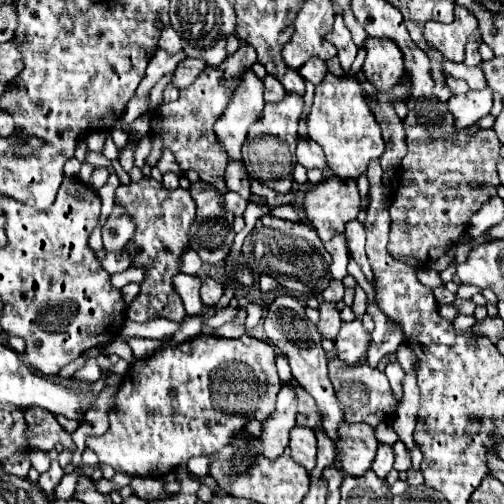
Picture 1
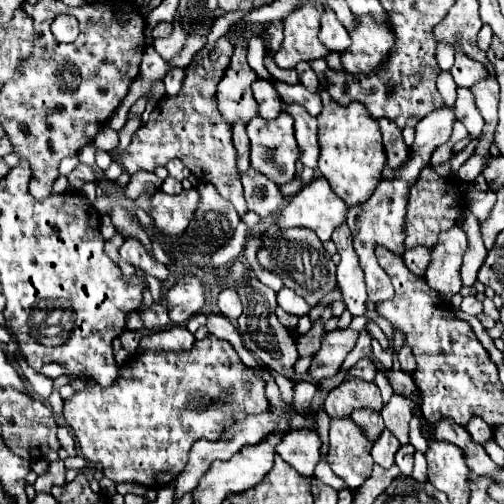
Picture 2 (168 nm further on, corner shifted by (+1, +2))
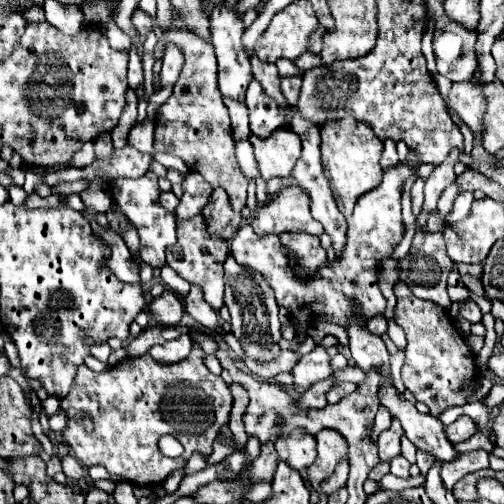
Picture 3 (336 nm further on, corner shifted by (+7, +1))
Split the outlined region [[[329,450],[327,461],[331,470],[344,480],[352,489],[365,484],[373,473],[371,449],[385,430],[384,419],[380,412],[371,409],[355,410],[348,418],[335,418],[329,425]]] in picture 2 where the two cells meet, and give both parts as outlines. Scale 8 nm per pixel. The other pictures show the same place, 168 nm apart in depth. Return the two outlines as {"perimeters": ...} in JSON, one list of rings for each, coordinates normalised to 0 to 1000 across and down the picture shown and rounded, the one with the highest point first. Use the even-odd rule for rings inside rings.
{"perimeters":[[[[736,812],[704,813],[692,827],[720,853],[726,871],[738,881],[750,875],[758,855],[764,853],[762,831],[750,815]]],[[[694,827],[659,831],[653,845],[651,921],[694,968],[710,970],[740,938],[740,883]]]]}

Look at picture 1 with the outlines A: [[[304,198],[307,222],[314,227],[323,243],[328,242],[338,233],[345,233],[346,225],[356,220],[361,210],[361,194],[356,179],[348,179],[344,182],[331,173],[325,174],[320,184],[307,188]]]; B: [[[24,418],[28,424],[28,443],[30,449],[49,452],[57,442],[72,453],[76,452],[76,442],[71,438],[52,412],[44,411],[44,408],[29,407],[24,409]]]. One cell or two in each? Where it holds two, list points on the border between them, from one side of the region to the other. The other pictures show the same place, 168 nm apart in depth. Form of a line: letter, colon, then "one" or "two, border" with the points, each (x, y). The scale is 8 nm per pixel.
A: one
B: one

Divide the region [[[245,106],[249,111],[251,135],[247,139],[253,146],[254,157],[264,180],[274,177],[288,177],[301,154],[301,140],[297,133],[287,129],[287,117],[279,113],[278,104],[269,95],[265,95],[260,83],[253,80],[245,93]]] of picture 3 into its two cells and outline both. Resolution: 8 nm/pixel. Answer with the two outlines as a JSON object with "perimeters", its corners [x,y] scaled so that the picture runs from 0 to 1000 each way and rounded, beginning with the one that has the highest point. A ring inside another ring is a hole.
{"perimeters":[[[[506,159],[492,167],[486,210],[494,220],[498,266],[520,276],[569,244],[569,232],[554,224],[552,206],[534,188],[526,188],[524,175]]],[[[567,250],[546,256],[534,272],[492,270],[504,312],[524,357],[571,351],[597,306],[597,278],[589,264]]]]}

